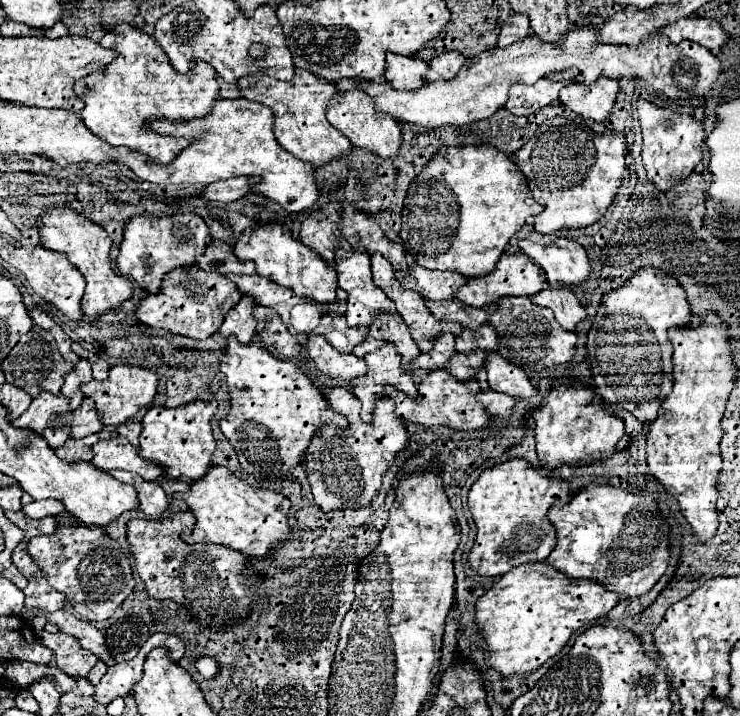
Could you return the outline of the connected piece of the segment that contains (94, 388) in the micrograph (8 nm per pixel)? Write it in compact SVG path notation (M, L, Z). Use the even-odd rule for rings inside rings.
M119 363L109 369L109 377L105 381L91 379L89 383L81 385L81 391L97 403L97 409L103 417L103 425L121 425L127 419L135 417L141 407L151 405L151 401L157 393L157 383L159 383L159 379L151 369Z

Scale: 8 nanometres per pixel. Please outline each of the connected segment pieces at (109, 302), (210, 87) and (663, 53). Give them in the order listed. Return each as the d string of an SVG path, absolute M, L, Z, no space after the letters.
M47 209L39 219L37 219L39 235L41 235L41 245L51 251L63 251L67 253L69 261L77 265L77 269L83 273L87 287L83 295L83 313L93 321L99 319L107 309L119 307L125 299L131 297L131 281L125 277L119 277L111 269L111 237L105 233L103 227L99 227L95 221L87 219L85 215L73 211L73 209Z
M119 21L111 29L111 35L115 37L113 49L119 53L119 57L105 65L105 69L79 79L73 85L77 97L81 97L85 103L81 119L87 129L109 145L125 145L141 151L151 161L165 165L179 155L187 141L177 137L161 137L147 129L147 121L151 117L167 117L171 121L205 117L211 103L219 99L219 87L215 81L217 75L205 61L195 61L195 65L183 75L177 73L153 37L137 31L125 21Z
M571 27L571 31L561 39L561 43L543 43L539 37L529 35L523 41L517 41L505 49L495 47L483 51L481 55L467 59L453 79L433 81L417 91L395 91L387 83L375 85L357 79L341 79L335 85L341 93L351 89L353 85L359 85L375 99L377 111L387 113L397 121L433 129L443 125L467 125L473 121L487 119L505 105L507 91L513 83L535 83L551 71L565 71L569 67L577 67L581 71L581 81L585 85L591 85L601 75L609 79L641 77L653 89L665 93L667 97L679 99L693 99L705 95L709 89L713 89L721 73L719 59L709 49L693 41L681 41L673 45L665 35L653 33L645 37L641 45L625 47L601 43L597 37L597 29L593 27Z

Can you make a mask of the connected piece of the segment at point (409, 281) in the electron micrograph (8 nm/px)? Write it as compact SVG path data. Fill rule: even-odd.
M413 263L407 275L399 275L399 281L405 289L413 289L431 301L453 301L457 287L461 287L467 279L453 271L427 271Z

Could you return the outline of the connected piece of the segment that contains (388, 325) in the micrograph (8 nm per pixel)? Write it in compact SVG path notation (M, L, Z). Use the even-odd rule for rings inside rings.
M381 313L381 317L375 317L373 325L369 325L369 335L367 337L375 337L375 343L369 343L369 339L365 339L361 345L355 347L355 355L363 357L365 353L381 347L385 341L391 341L397 345L401 357L403 357L403 367L407 371L411 371L411 359L415 359L421 351L415 345L415 341L411 339L409 327L405 325L401 315L391 315L391 313Z

